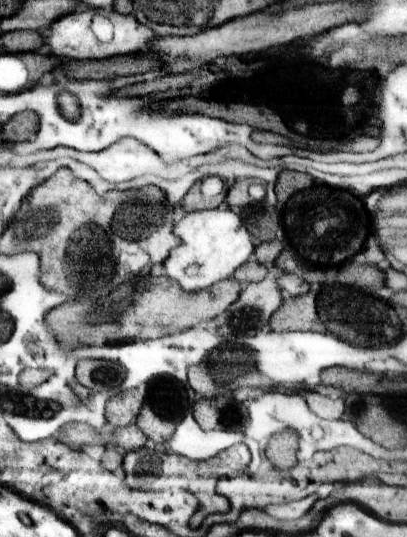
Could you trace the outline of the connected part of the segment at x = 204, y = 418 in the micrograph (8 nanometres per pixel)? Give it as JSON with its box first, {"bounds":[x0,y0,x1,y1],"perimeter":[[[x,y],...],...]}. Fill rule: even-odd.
{"bounds":[194,399,224,429],"perimeter":[[[202,399],[194,403],[194,419],[202,429],[218,429],[224,427],[220,421],[220,411],[210,399]]]}

